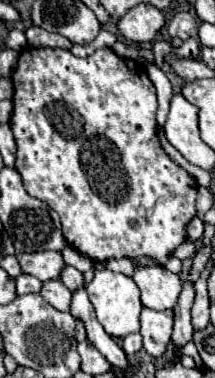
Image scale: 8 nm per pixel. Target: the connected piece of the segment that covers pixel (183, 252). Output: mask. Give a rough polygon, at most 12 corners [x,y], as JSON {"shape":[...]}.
{"shape":[[185,241],[175,249],[175,257],[189,259],[197,253],[193,241]]}

